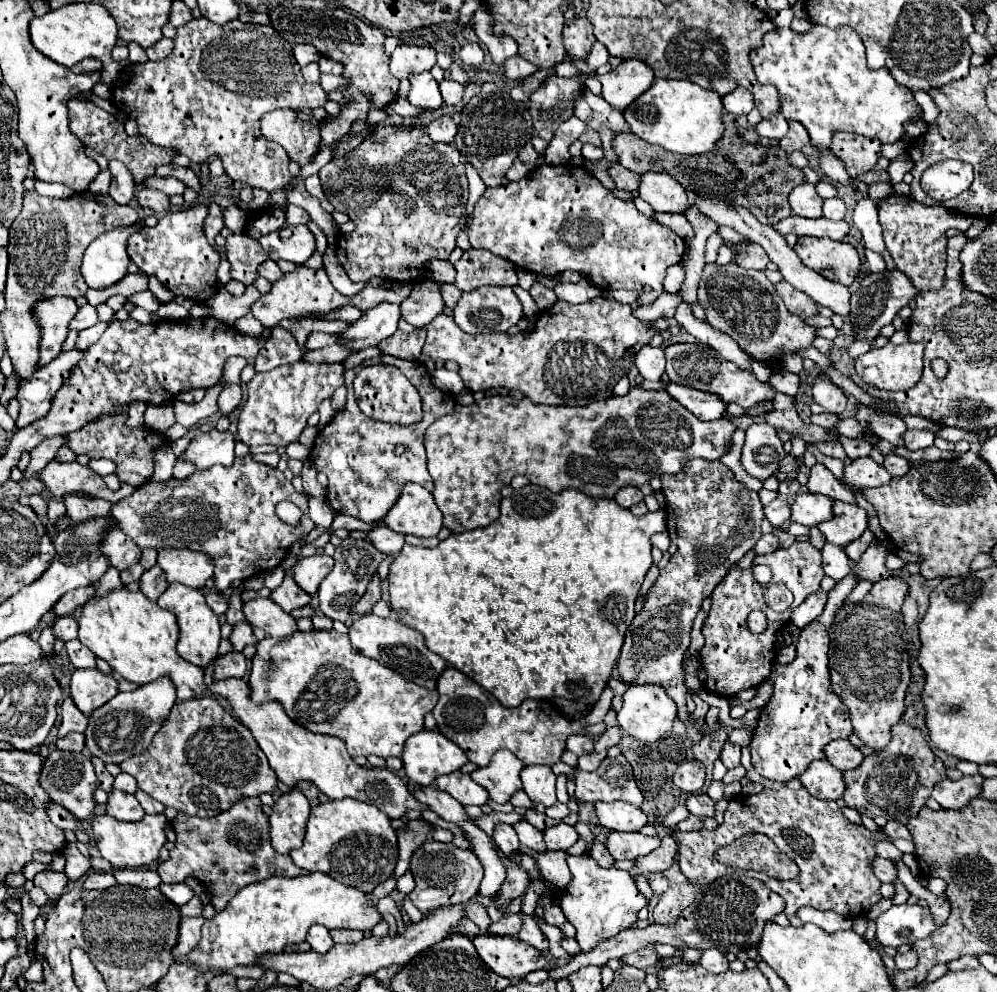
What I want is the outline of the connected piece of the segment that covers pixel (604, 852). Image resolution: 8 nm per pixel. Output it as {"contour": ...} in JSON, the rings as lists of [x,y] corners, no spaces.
{"contour":[[[598,840],[592,842],[590,856],[592,856],[592,858],[594,858],[602,868],[610,868],[610,866],[612,866],[612,856],[610,856],[608,848],[606,848],[602,842],[598,842]]]}

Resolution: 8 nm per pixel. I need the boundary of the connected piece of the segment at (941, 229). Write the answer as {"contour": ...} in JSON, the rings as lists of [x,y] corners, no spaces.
{"contour":[[[888,196],[886,200],[882,200],[878,204],[878,220],[882,224],[882,234],[884,234],[884,242],[886,248],[890,252],[890,256],[896,262],[896,268],[906,272],[912,278],[912,284],[918,290],[936,290],[942,286],[944,280],[944,268],[946,268],[946,230],[948,228],[956,228],[956,230],[968,230],[972,224],[970,216],[962,216],[960,212],[950,212],[948,208],[942,206],[924,206],[918,204],[916,200],[912,200],[910,196]]]}

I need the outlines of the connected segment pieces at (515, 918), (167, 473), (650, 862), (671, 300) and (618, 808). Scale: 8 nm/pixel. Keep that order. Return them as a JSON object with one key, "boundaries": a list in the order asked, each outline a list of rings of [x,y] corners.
{"boundaries":[[[[522,910],[516,912],[516,914],[510,914],[510,916],[502,916],[498,922],[494,922],[490,926],[490,932],[492,934],[518,934],[522,928]]],[[[166,444],[160,448],[160,454],[154,456],[154,474],[148,482],[158,482],[158,480],[170,480],[172,478],[172,468],[176,464],[176,456],[172,448]]],[[[662,836],[660,848],[656,848],[652,854],[646,854],[634,862],[630,868],[630,876],[636,880],[638,876],[648,878],[654,872],[664,872],[674,864],[674,858],[678,854],[678,846],[672,836]]],[[[680,292],[664,294],[664,296],[660,296],[654,304],[638,306],[638,308],[634,310],[634,316],[640,318],[640,320],[658,320],[658,318],[670,320],[680,304],[682,304],[682,294],[680,294]]],[[[598,802],[596,814],[604,828],[616,832],[638,832],[642,826],[648,824],[648,816],[626,802]]]]}

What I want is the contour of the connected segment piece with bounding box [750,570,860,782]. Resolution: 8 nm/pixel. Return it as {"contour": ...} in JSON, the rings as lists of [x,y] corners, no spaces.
{"contour":[[[852,570],[844,576],[830,592],[822,616],[802,628],[796,644],[796,660],[788,666],[774,664],[770,680],[774,684],[774,694],[758,716],[758,726],[752,734],[750,752],[754,770],[768,780],[788,782],[798,778],[812,760],[824,760],[824,748],[832,740],[848,738],[854,728],[848,708],[842,704],[838,694],[830,688],[830,668],[828,668],[828,650],[830,650],[830,626],[858,584],[858,576]]]}

